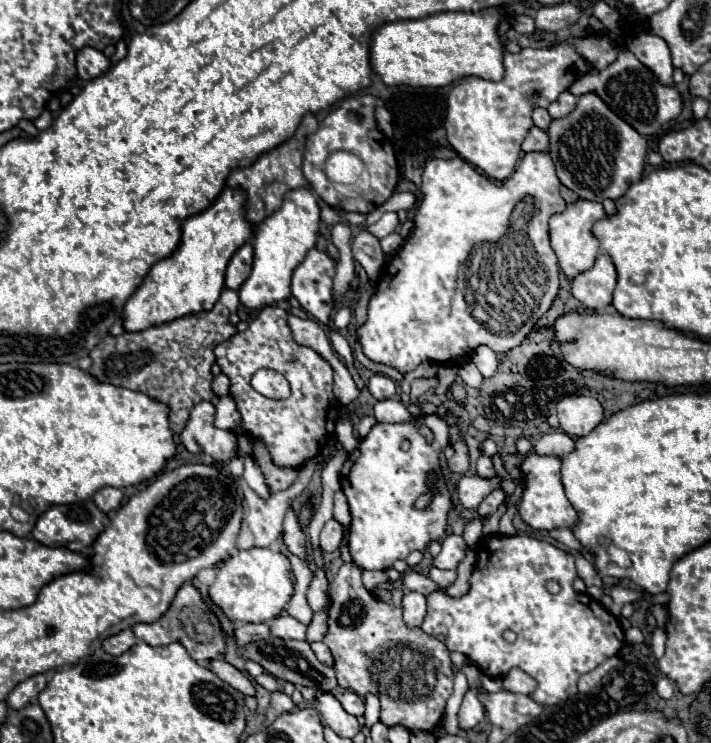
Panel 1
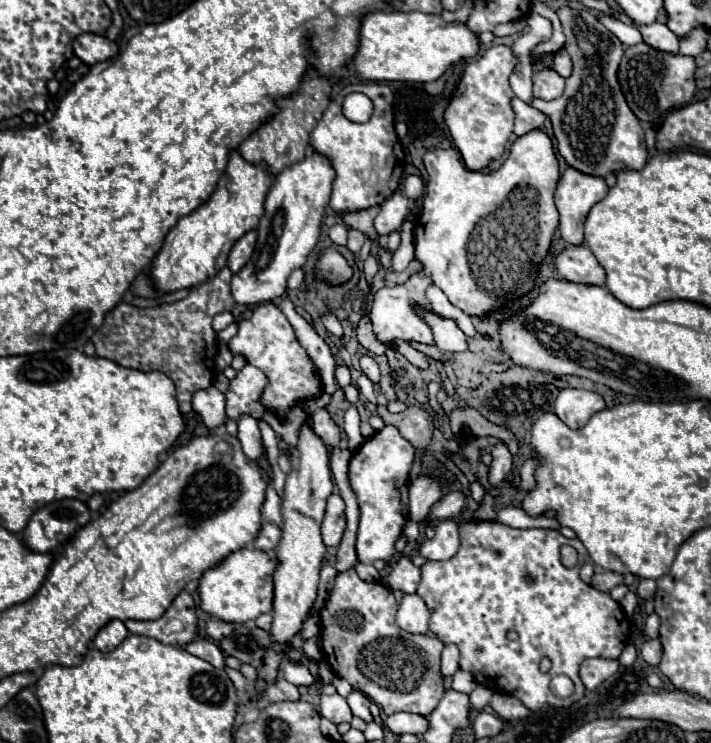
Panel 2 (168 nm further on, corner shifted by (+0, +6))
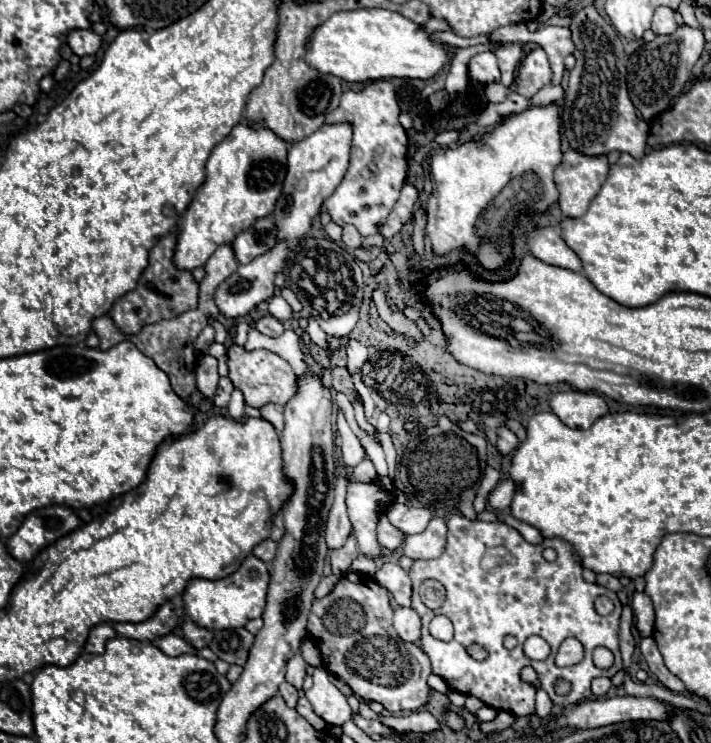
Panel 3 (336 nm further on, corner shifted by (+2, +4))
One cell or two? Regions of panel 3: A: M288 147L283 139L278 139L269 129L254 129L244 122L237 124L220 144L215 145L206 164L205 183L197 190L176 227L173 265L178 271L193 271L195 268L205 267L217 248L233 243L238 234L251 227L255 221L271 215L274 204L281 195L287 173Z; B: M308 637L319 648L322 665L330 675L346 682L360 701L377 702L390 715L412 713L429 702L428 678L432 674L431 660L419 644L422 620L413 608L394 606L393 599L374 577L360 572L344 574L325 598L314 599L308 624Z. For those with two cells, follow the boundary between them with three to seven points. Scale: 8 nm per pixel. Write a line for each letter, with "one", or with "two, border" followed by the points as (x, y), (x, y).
A: one
B: two, border (394, 606), (391, 618), (394, 630), (406, 641), (418, 643)

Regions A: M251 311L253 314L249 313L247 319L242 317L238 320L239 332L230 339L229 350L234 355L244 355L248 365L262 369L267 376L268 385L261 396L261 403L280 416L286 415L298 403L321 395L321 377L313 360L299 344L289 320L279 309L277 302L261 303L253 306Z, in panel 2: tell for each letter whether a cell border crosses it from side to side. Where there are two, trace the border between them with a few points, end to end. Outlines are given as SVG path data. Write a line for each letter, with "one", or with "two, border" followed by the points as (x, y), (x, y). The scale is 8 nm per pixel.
A: one

